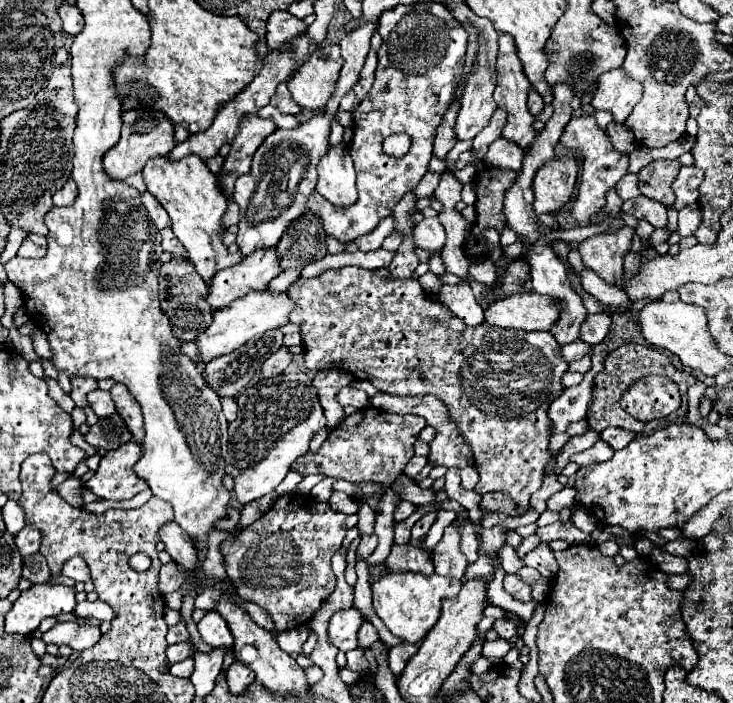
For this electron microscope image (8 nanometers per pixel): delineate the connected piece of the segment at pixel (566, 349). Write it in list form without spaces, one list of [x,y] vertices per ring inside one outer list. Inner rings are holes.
[[[580,339],[562,347],[562,357],[566,357],[566,363],[572,363],[572,361],[586,357],[586,355],[590,355],[590,347]]]

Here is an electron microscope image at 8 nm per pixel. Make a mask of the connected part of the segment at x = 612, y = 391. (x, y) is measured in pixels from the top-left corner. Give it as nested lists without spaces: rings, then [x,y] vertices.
[[[624,341],[620,347],[616,347],[604,361],[604,371],[600,371],[596,375],[596,383],[594,383],[594,401],[592,405],[588,407],[588,413],[586,413],[586,419],[588,419],[588,425],[594,427],[596,431],[604,431],[606,427],[622,427],[622,429],[628,429],[632,433],[640,433],[644,431],[644,423],[642,421],[636,421],[634,417],[630,417],[622,407],[620,407],[620,399],[622,395],[642,377],[648,377],[648,375],[664,375],[664,377],[670,377],[672,381],[678,383],[680,387],[680,393],[682,393],[682,405],[676,413],[672,413],[670,417],[664,419],[664,425],[672,423],[674,419],[678,417],[684,417],[686,411],[688,411],[688,387],[698,383],[698,377],[694,373],[688,373],[688,371],[680,371],[676,369],[670,359],[662,353],[658,353],[658,349],[652,349],[652,347],[646,347],[646,345],[640,345],[640,343],[634,343],[634,341]]]

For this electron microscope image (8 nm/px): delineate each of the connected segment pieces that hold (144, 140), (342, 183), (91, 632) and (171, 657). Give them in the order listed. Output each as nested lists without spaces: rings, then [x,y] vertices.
[[[152,109],[128,111],[122,115],[122,137],[120,141],[104,155],[102,165],[104,173],[116,181],[126,179],[142,171],[144,163],[154,155],[168,155],[174,149],[174,127],[162,113],[152,113]]]
[[[330,145],[318,163],[316,189],[334,205],[348,207],[356,203],[354,163],[344,145]]]
[[[56,623],[50,631],[42,635],[44,643],[54,645],[68,645],[72,651],[80,653],[84,649],[90,649],[100,639],[100,629],[90,625],[78,625],[78,623]]]
[[[188,639],[188,641],[180,641],[180,643],[174,643],[174,645],[170,645],[168,651],[166,651],[168,665],[174,665],[174,663],[186,659],[186,657],[192,655],[192,653],[196,653],[196,647],[194,647],[192,639]]]

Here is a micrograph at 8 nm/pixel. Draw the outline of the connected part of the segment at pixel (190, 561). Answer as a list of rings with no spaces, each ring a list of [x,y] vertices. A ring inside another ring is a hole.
[[[166,521],[158,531],[160,541],[164,543],[170,557],[182,567],[182,569],[194,569],[196,567],[196,549],[192,549],[192,543],[188,541],[188,533],[176,525],[176,521]]]

